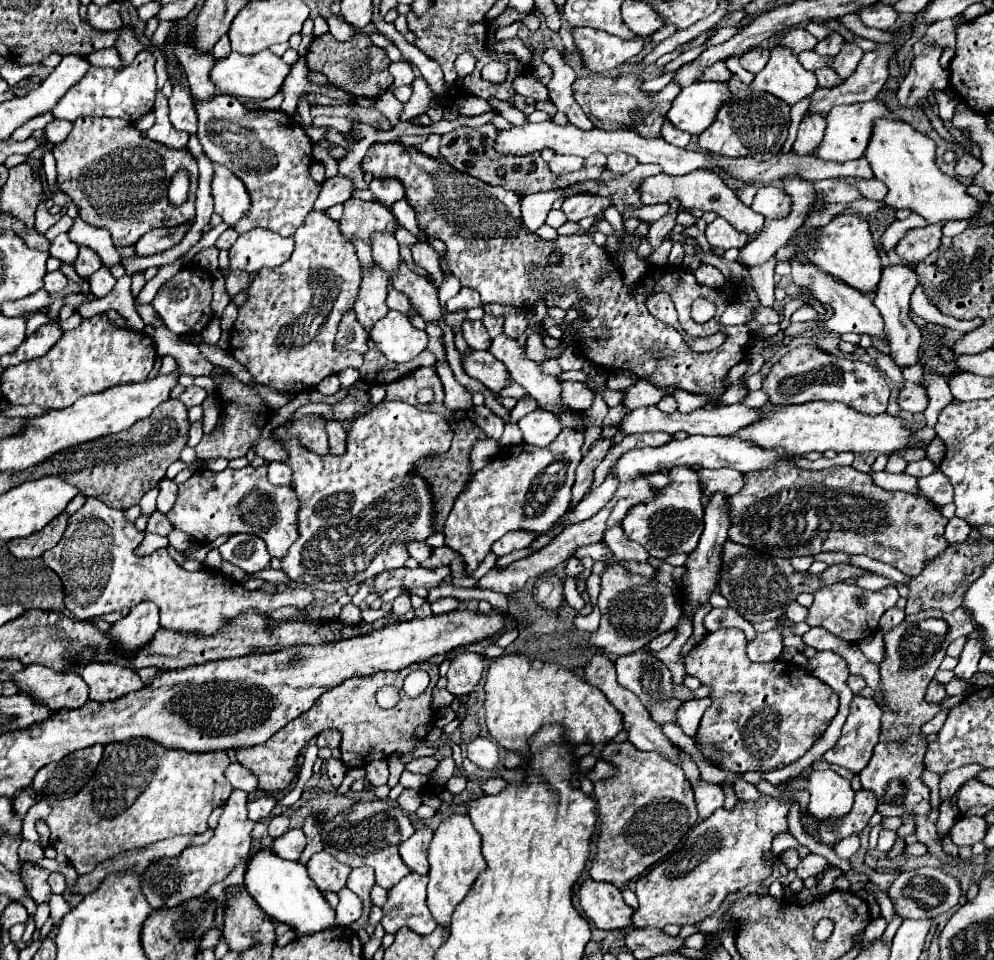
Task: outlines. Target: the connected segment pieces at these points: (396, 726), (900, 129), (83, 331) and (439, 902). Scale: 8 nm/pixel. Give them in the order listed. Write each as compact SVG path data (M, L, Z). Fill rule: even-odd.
M429 661L419 663L419 665L409 665L407 669L401 669L399 673L377 673L371 677L347 679L341 685L333 687L331 691L323 693L307 713L299 715L295 721L291 721L291 725L287 725L287 729L281 729L279 733L275 733L275 737L271 737L263 745L237 749L237 759L241 765L251 769L259 777L259 789L283 791L295 777L297 755L301 747L305 747L313 737L317 737L325 729L341 731L343 735L341 759L349 769L367 767L371 761L387 759L391 753L405 754L407 751L413 751L419 745L415 737L415 729L433 725L439 719L437 709L433 707L433 699L431 699L431 691L437 681L439 681L439 665L429 663ZM415 669L425 669L429 673L431 677L429 687L415 699L409 699L403 693L399 693L401 701L393 709L389 711L381 709L375 698L377 689L385 685L393 685L401 689L403 679Z
M879 119L873 125L871 141L865 151L867 161L873 167L873 175L889 189L883 203L897 209L911 209L925 217L929 223L947 219L971 219L977 211L977 201L967 195L965 185L955 177L945 175L935 163L933 139L917 133L909 123L895 119Z
M95 315L91 319L83 319L77 329L67 331L43 357L5 369L1 375L1 393L13 405L61 409L73 405L83 395L147 379L155 365L155 357L155 343L149 335L115 327L105 315Z
M451 815L439 825L429 845L429 885L427 905L439 927L451 925L451 913L467 897L475 879L485 871L485 859L481 855L481 837L473 823L465 815Z

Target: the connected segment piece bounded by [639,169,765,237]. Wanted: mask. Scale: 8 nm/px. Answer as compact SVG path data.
M699 169L699 171L683 175L683 177L671 177L667 173L659 173L659 175L647 177L647 179L643 179L639 183L639 195L641 195L641 203L645 203L645 205L667 203L671 199L679 199L681 207L685 207L685 209L713 211L719 217L727 219L741 233L749 233L749 237L759 237L759 233L763 233L765 217L755 213L751 207L743 205L743 201L739 201L737 193L733 189L729 189L727 183L717 173L707 171L707 169Z

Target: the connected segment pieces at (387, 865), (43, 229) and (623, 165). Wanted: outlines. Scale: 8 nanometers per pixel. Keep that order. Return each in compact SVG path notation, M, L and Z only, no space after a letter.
M361 801L353 807L341 811L323 825L323 845L339 863L349 867L373 867L377 885L383 889L395 887L411 869L403 863L397 853L399 843L409 839L415 833L409 817L391 801Z
M45 202L41 203L37 208L37 223L35 223L39 233L47 233L47 229L53 227L55 223L57 223L57 215L51 215Z
M613 153L607 157L607 167L613 173L629 173L631 169L637 167L639 161L635 161L635 157L627 155L627 153Z

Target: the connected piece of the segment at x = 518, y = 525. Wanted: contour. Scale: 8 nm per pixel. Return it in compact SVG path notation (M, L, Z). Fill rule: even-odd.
M563 429L559 437L543 449L527 443L505 447L501 451L509 453L497 455L489 465L485 465L481 471L475 473L471 485L457 495L444 527L445 545L463 555L467 573L471 573L485 559L485 555L491 551L493 541L503 537L507 531L527 529L541 533L547 531L567 511L571 501L571 485L575 481L575 469L583 459L581 447L583 437L579 437L579 433L575 433L573 429ZM553 463L563 465L561 471L565 473L565 479L561 485L555 485L555 495L551 495L549 501L543 503L533 517L527 517L525 507L529 503L533 481L541 473L545 473L545 469Z

